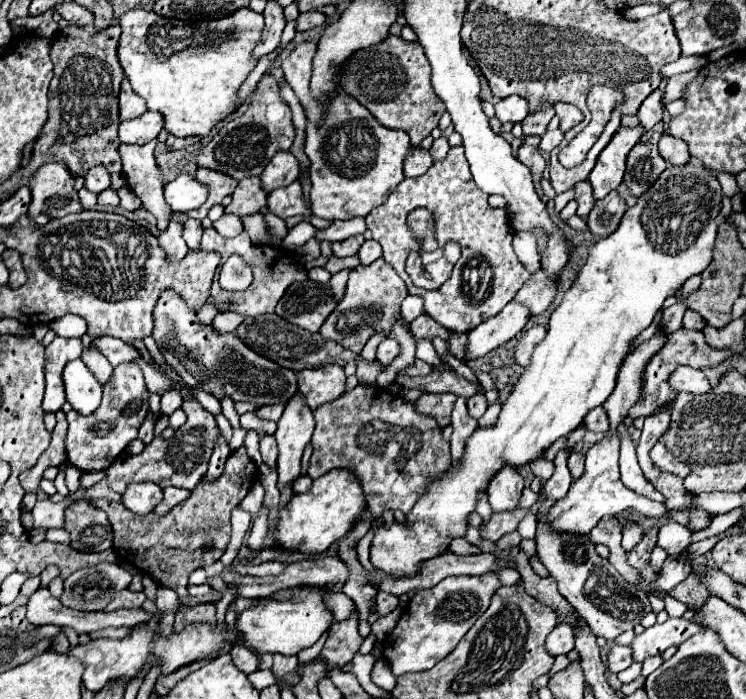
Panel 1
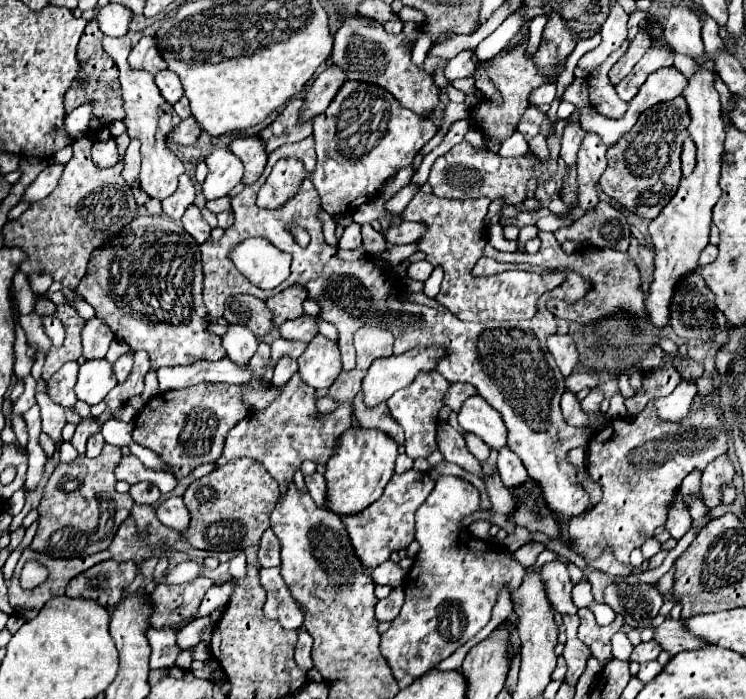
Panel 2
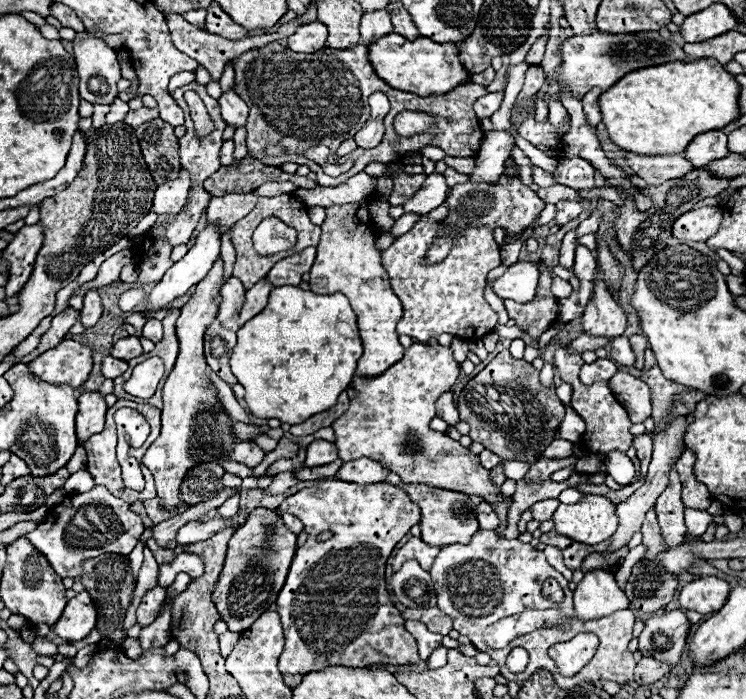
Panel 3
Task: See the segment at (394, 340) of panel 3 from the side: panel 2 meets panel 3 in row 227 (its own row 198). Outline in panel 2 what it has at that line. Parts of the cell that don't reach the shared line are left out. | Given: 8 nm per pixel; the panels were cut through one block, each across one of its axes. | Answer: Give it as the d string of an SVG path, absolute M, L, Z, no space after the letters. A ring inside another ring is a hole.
M356 80L346 82L332 100L332 104L324 110L324 114L318 114L314 118L314 140L318 162L310 178L320 194L322 208L332 216L356 212L356 208L360 208L362 204L366 204L376 196L376 192L388 178L392 178L400 168L412 164L418 150L434 136L434 132L436 126L434 122L430 122L430 118L418 116L416 112L402 108L396 102L396 98L392 98L392 94L388 94L388 90L384 90L382 86L368 82L364 84Z

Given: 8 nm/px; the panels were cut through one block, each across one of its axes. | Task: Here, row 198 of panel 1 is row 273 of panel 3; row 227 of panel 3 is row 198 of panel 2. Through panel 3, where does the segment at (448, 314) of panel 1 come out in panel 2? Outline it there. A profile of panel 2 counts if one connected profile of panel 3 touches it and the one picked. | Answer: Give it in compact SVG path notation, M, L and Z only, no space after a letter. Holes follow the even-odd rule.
M422 190L412 198L412 202L406 206L404 220L418 220L418 222L426 222L428 232L420 238L420 250L426 252L426 260L434 266L442 266L444 268L444 282L442 288L436 296L436 300L446 306L458 320L466 320L466 322L520 322L520 320L528 320L534 316L536 312L536 298L546 292L552 290L554 286L564 282L564 274L560 272L552 272L552 274L536 274L536 272L502 272L496 276L482 276L482 278L474 278L470 276L474 264L478 262L478 258L482 256L482 248L486 244L486 230L482 226L482 220L488 212L488 198L478 198L478 200L446 200L446 198L438 198L434 194L424 194Z

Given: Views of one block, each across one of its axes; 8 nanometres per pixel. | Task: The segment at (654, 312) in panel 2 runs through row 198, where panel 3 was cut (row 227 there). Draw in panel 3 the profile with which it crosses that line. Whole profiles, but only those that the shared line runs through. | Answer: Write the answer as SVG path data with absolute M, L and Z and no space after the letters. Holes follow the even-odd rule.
M718 206L690 210L680 218L676 218L676 222L672 224L672 236L704 242L716 234L716 230L720 228L720 222L722 222L722 210Z

